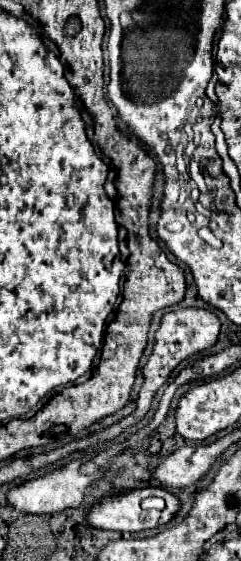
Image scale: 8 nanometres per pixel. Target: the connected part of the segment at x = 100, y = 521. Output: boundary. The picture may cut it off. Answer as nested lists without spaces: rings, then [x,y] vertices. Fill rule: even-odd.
[[[147,487],[147,489],[135,489],[135,491],[127,491],[123,495],[115,495],[115,497],[107,497],[103,499],[101,503],[95,503],[93,509],[89,511],[87,515],[87,521],[93,525],[93,527],[99,527],[99,529],[109,529],[109,531],[145,531],[145,529],[155,529],[155,527],[161,527],[161,525],[167,525],[175,513],[181,509],[181,501],[169,493],[167,489],[163,487]],[[145,497],[161,497],[165,501],[165,509],[157,511],[157,509],[143,509],[141,507],[141,501]]]

